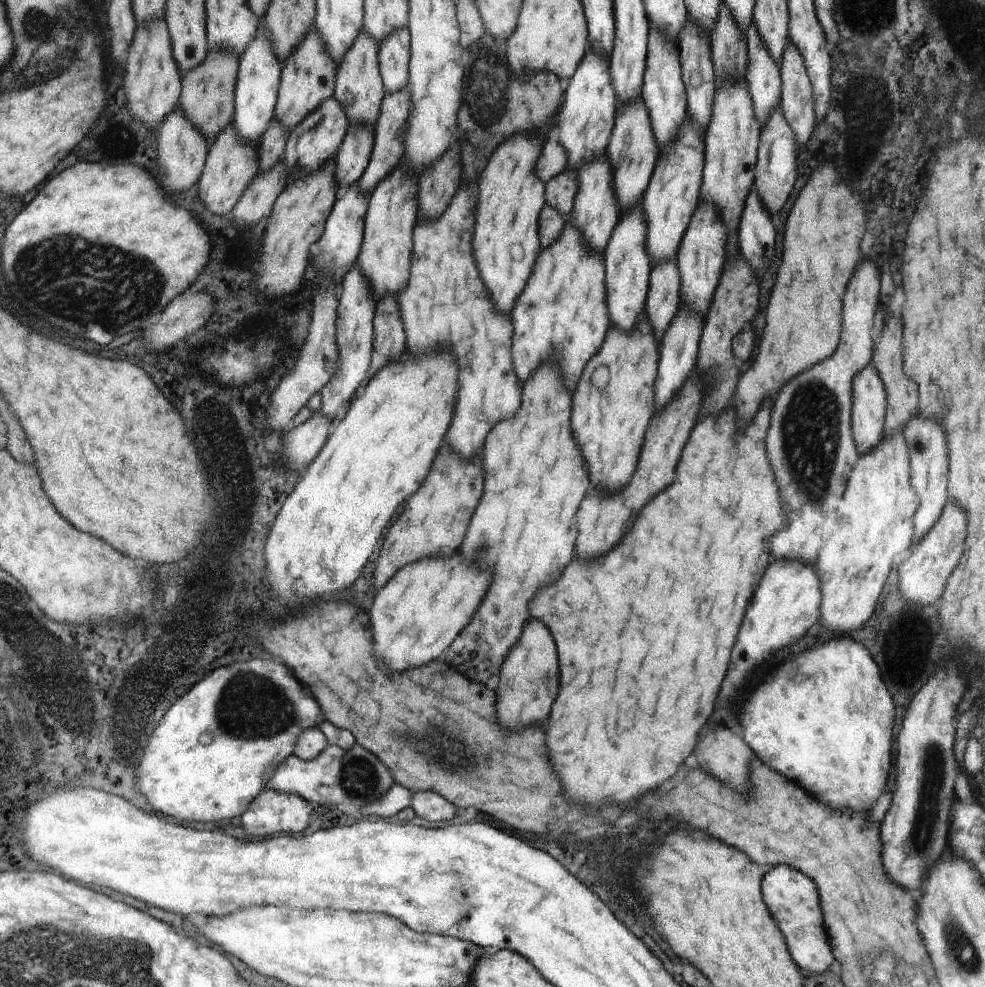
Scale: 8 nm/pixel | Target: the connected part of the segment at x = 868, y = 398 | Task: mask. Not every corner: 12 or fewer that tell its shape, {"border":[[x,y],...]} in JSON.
{"border":[[869,364],[856,376],[853,437],[860,454],[880,444],[885,383]]}

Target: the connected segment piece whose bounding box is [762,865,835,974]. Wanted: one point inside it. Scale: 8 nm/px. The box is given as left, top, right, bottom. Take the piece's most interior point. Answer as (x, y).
(793, 897)

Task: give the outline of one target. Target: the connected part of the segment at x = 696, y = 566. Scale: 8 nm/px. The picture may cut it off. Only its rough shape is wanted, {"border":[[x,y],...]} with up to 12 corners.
{"border":[[698,418],[678,484],[538,592],[574,800],[672,778],[788,526]]}

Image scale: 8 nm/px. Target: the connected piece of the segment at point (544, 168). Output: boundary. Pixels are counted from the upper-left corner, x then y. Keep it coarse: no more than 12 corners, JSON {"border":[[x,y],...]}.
{"border":[[556,135],[548,137],[537,160],[546,183],[569,166]]}

